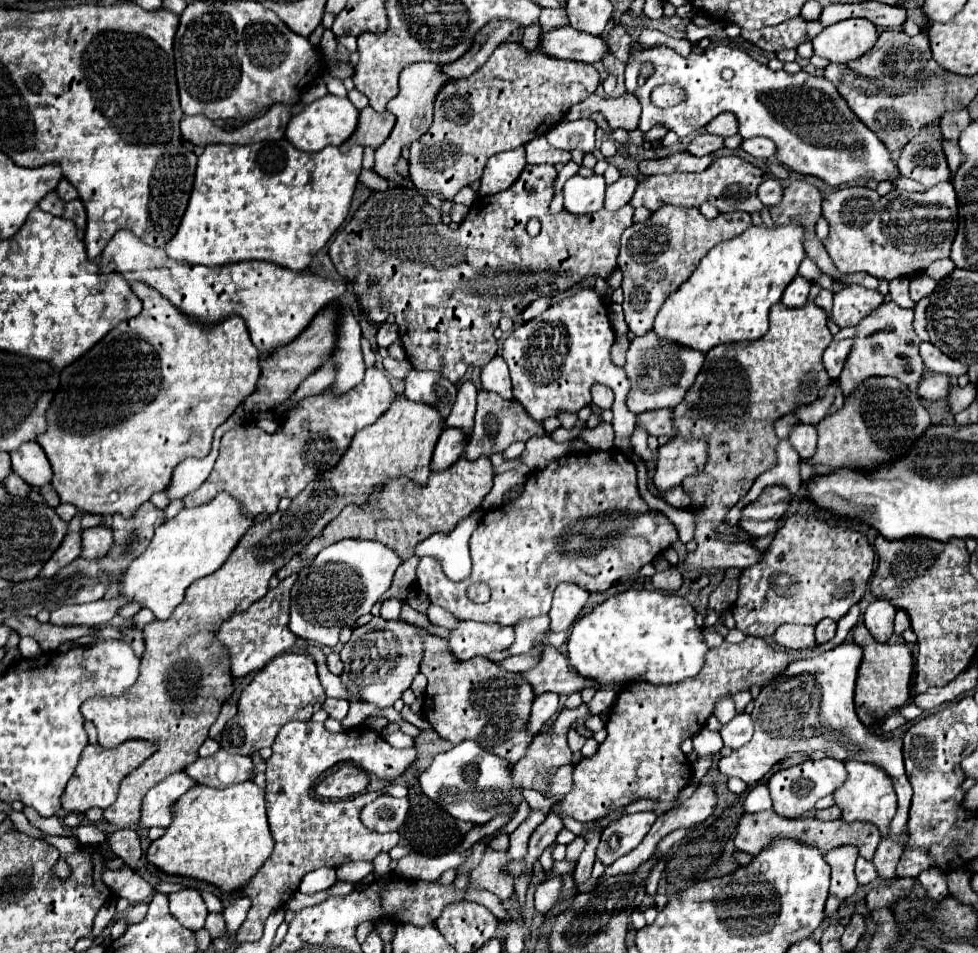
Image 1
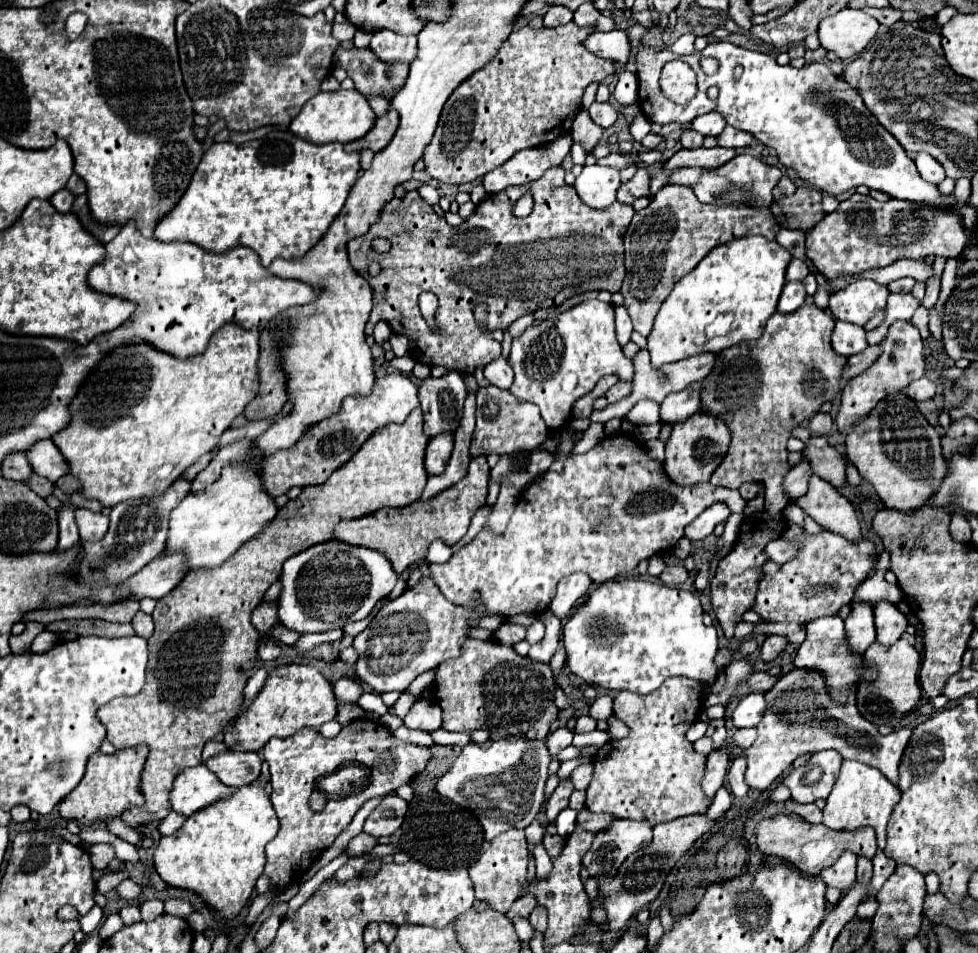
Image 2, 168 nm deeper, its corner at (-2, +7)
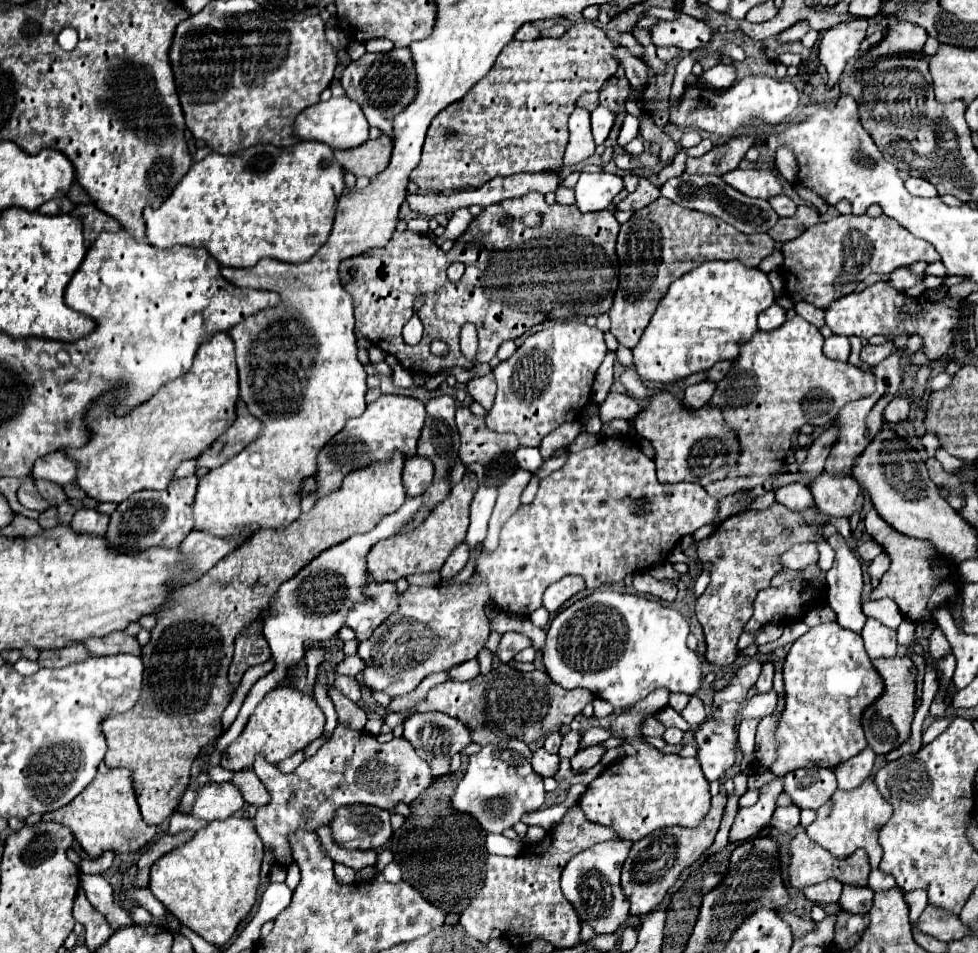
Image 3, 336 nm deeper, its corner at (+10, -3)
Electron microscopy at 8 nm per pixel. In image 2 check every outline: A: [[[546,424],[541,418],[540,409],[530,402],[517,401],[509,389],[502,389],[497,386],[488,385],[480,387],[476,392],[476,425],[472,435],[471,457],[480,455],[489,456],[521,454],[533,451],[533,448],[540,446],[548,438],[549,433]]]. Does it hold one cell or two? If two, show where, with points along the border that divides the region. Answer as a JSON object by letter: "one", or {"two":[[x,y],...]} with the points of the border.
{"A":"one"}

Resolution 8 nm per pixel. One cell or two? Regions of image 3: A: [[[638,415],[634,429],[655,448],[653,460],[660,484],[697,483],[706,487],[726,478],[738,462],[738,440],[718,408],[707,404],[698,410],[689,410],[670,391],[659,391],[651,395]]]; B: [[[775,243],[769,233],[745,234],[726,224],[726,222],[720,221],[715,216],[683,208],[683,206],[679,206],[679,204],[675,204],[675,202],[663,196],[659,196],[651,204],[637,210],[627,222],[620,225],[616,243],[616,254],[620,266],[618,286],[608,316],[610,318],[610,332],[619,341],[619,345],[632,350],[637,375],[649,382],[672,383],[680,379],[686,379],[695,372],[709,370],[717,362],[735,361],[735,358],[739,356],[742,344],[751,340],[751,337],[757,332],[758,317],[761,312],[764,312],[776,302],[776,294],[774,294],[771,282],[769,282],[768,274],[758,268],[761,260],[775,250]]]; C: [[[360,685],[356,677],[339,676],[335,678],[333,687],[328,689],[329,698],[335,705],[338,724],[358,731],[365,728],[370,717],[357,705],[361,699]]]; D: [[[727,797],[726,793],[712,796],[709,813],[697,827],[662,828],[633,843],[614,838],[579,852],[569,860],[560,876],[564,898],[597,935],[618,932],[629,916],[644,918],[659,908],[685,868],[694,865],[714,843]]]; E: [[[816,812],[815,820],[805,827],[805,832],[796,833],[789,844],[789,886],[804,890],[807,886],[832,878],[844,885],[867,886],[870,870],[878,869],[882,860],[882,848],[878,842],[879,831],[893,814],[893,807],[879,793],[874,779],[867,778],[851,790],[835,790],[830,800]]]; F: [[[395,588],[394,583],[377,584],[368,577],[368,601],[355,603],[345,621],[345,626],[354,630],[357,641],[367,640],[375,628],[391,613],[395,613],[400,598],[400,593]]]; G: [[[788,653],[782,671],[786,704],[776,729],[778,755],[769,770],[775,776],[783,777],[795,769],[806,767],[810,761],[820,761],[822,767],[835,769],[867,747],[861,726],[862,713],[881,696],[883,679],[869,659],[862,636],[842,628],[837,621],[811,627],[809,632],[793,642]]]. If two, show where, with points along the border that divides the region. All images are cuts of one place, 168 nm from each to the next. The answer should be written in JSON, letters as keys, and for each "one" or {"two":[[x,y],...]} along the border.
{"A":"one","B":{"two":[[757,267],[744,264],[739,259],[706,260],[679,276],[656,305],[632,351]]},"C":{"two":[[331,687],[335,687],[356,703]]},"D":{"two":[[632,843],[619,874],[619,885],[624,898],[628,902],[628,913],[630,915]]},"E":{"two":[[805,831],[836,856],[846,856],[861,848],[871,869]]},"F":"one","G":"one"}

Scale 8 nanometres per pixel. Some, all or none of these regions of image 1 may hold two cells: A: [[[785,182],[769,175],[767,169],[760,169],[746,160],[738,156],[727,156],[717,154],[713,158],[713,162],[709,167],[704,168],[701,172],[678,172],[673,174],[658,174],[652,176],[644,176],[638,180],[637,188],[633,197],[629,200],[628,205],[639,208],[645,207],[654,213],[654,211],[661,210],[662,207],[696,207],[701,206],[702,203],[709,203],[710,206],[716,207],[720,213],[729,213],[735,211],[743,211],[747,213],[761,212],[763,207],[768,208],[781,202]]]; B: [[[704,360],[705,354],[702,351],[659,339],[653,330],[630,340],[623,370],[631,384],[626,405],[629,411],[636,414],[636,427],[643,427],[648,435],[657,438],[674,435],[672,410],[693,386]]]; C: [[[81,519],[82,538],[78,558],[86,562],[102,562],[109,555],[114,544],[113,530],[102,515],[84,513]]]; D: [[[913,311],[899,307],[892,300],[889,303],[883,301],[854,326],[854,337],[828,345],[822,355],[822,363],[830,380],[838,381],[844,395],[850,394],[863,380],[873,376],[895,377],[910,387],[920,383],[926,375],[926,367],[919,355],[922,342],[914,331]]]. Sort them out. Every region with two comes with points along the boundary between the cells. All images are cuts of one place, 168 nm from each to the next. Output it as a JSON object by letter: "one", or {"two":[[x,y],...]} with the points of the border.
{"A":{"two":[[769,175],[756,188],[756,195],[764,205]]},"B":{"two":[[672,409],[655,408],[642,410],[636,414]]},"C":{"two":[[106,524],[99,523],[96,526],[88,527],[81,533],[81,536]]},"D":{"two":[[852,338],[848,354],[837,380]]}}

